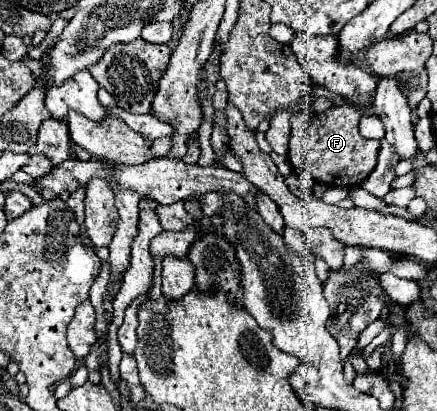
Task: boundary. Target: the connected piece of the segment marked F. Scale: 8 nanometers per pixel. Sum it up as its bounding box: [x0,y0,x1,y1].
[288,105,380,187]

